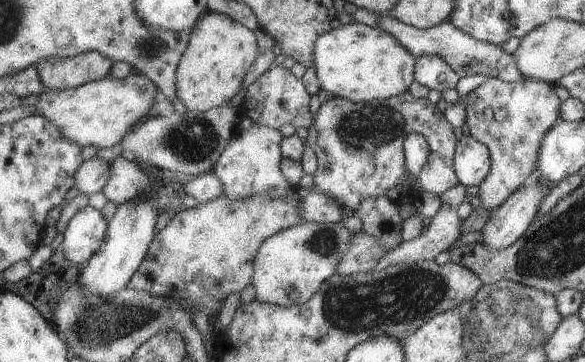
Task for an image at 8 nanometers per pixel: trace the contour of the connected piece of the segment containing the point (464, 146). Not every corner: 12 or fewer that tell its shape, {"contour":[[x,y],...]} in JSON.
{"contour":[[469,135],[455,144],[455,176],[478,185],[491,167],[488,148]]}

